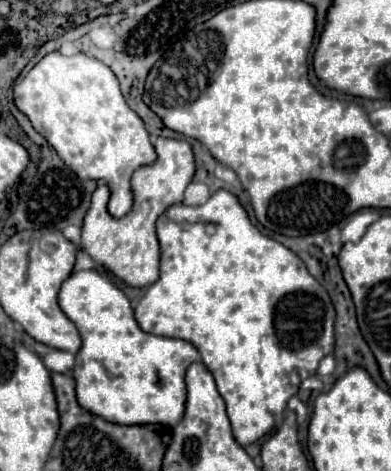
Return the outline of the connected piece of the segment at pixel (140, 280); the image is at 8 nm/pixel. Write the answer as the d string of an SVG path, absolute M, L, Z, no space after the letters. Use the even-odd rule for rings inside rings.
M159 137L159 139L155 139L155 151L157 151L157 161L153 165L139 167L133 173L133 181L131 181L133 209L125 217L121 217L121 219L111 217L107 213L109 187L105 183L101 183L95 189L93 197L91 197L89 211L87 211L87 215L83 219L83 225L81 225L81 249L95 261L97 267L101 267L105 271L111 271L117 279L121 279L123 283L127 283L131 287L149 287L149 285L153 285L159 279L159 241L157 241L157 235L155 235L155 221L171 205L183 201L183 191L185 191L185 187L189 185L189 181L191 181L191 177L195 173L193 151L191 151L191 145L187 141Z

